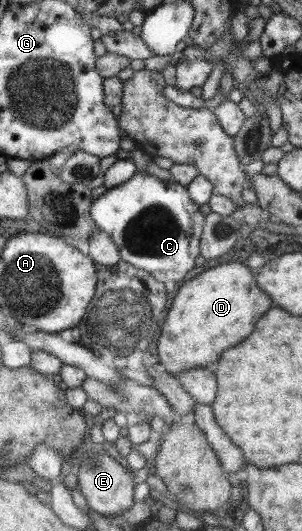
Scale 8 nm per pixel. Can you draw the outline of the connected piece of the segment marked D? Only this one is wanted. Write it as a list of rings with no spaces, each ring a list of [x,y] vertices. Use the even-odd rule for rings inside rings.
[[[239,261],[198,272],[179,287],[159,335],[159,362],[170,375],[191,367],[213,367],[215,358],[225,348],[239,344],[271,308],[271,298],[259,290],[251,269]]]

